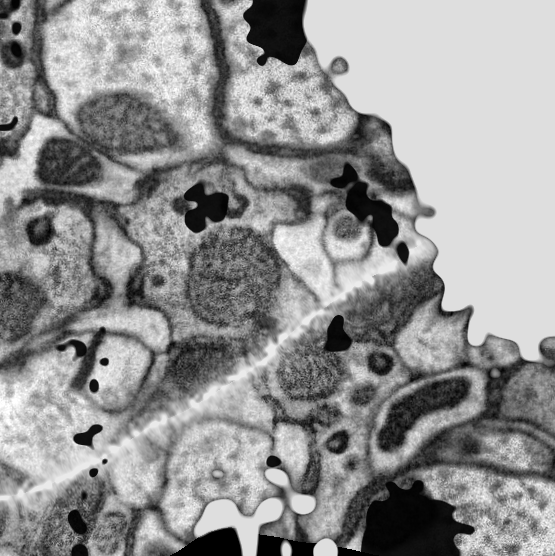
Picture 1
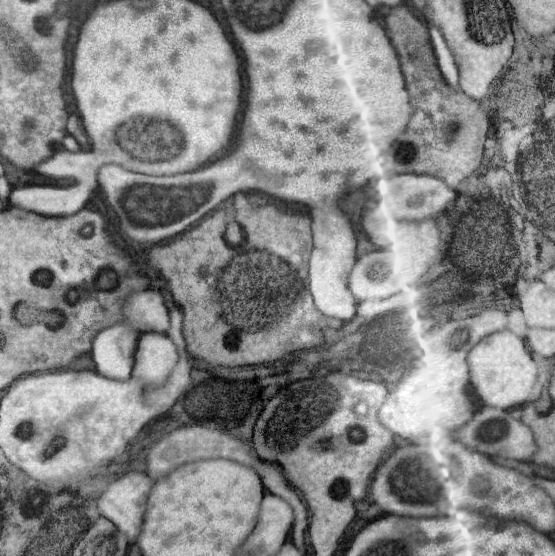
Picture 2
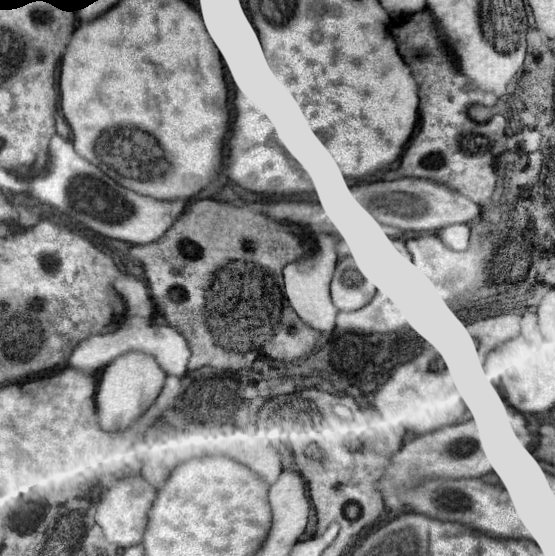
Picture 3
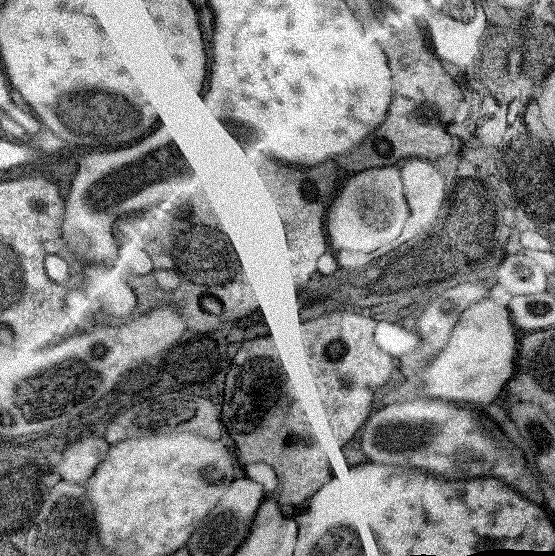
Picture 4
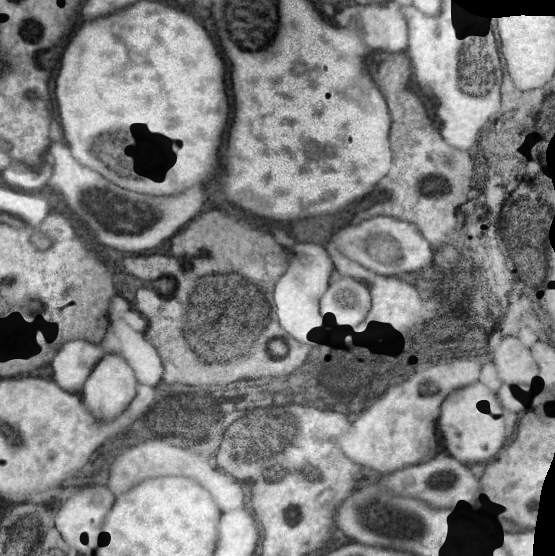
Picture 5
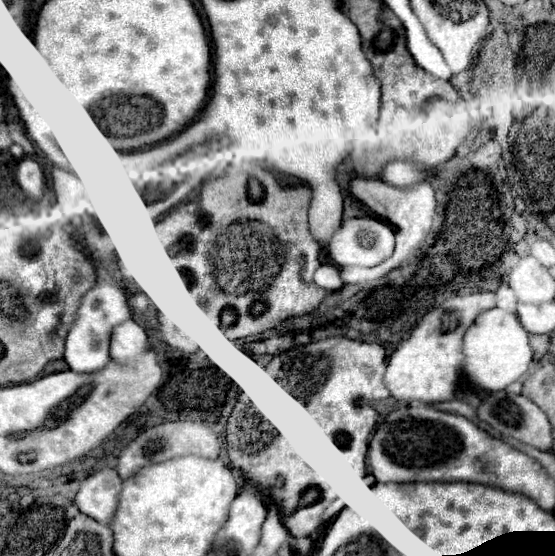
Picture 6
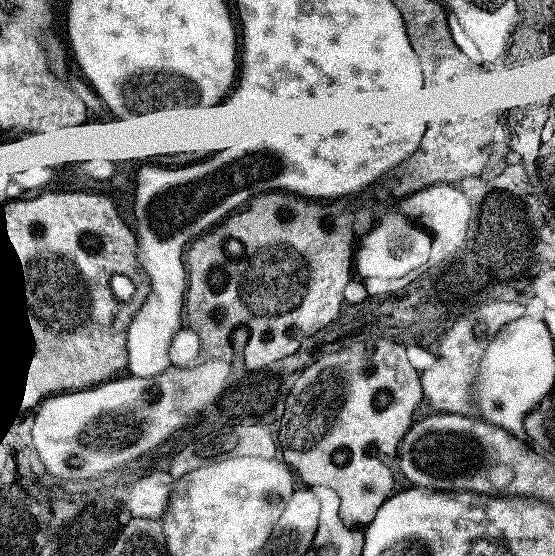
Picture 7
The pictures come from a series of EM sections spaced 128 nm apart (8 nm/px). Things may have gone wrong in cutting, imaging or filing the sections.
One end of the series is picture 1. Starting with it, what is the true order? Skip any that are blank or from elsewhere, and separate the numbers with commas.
1, 3, 5, 2, 6, 7, 4

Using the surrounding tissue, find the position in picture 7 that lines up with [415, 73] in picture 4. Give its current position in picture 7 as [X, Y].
[442, 64]

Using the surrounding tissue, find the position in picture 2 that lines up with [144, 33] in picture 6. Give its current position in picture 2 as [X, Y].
[171, 57]

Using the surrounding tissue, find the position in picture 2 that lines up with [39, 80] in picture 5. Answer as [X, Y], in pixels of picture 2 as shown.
[57, 75]

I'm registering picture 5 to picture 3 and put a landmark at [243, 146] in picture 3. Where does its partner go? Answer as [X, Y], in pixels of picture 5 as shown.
[247, 160]

